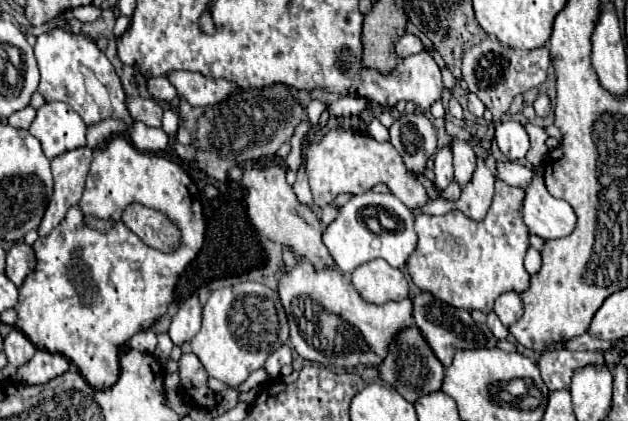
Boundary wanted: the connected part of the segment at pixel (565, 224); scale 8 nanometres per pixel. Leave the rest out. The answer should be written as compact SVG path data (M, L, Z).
M533 172L533 180L525 186L521 214L529 232L545 240L563 238L575 228L573 208L565 200L553 198L537 172Z

